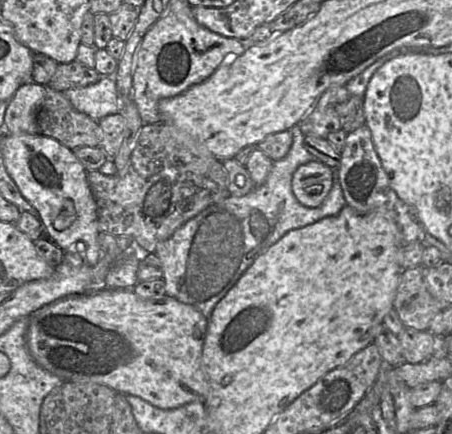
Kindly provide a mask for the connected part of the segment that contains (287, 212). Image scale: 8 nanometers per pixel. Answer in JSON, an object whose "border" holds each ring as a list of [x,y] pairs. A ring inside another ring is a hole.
{"border":[[[295,125],[289,130],[293,136],[291,148],[283,159],[273,161],[266,181],[261,186],[256,186],[254,190],[244,196],[231,195],[225,200],[207,207],[185,222],[168,239],[156,245],[154,253],[162,265],[162,279],[165,282],[165,293],[168,296],[195,307],[209,318],[216,304],[235,285],[241,275],[286,233],[318,222],[323,218],[335,216],[347,205],[339,183],[339,168],[330,165],[326,166],[333,172],[333,185],[324,202],[317,208],[309,208],[303,206],[296,199],[292,191],[294,172],[299,166],[317,159],[305,149],[304,138],[306,135],[302,133],[299,125]]]}

